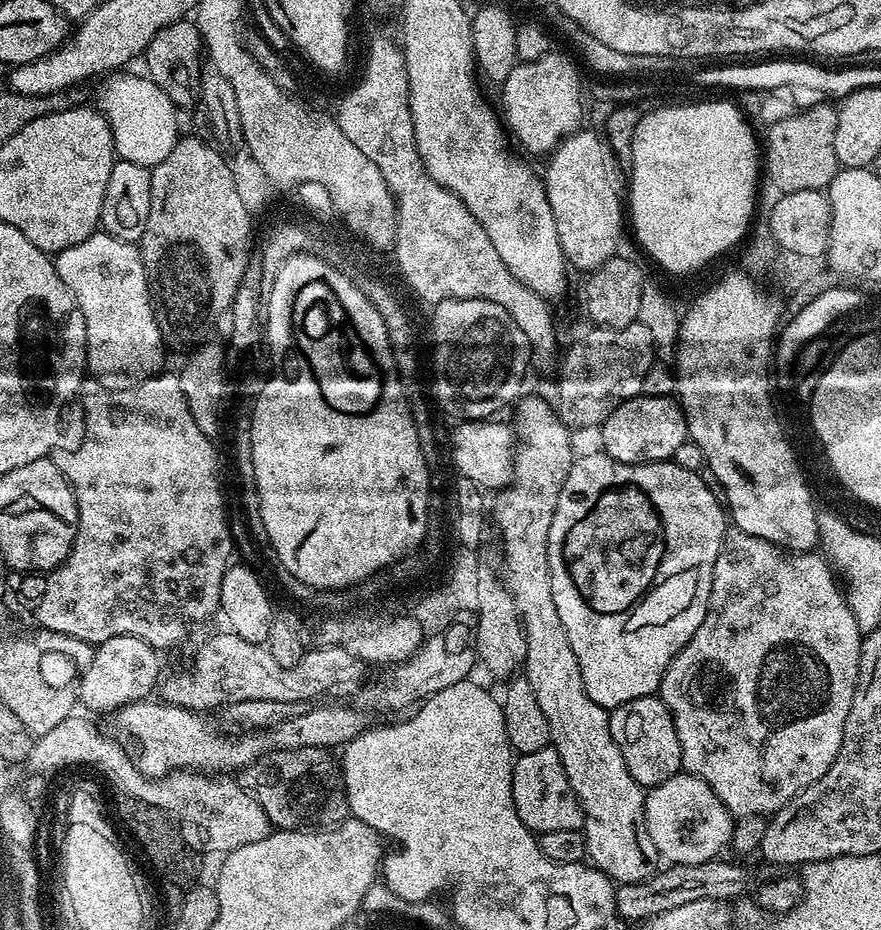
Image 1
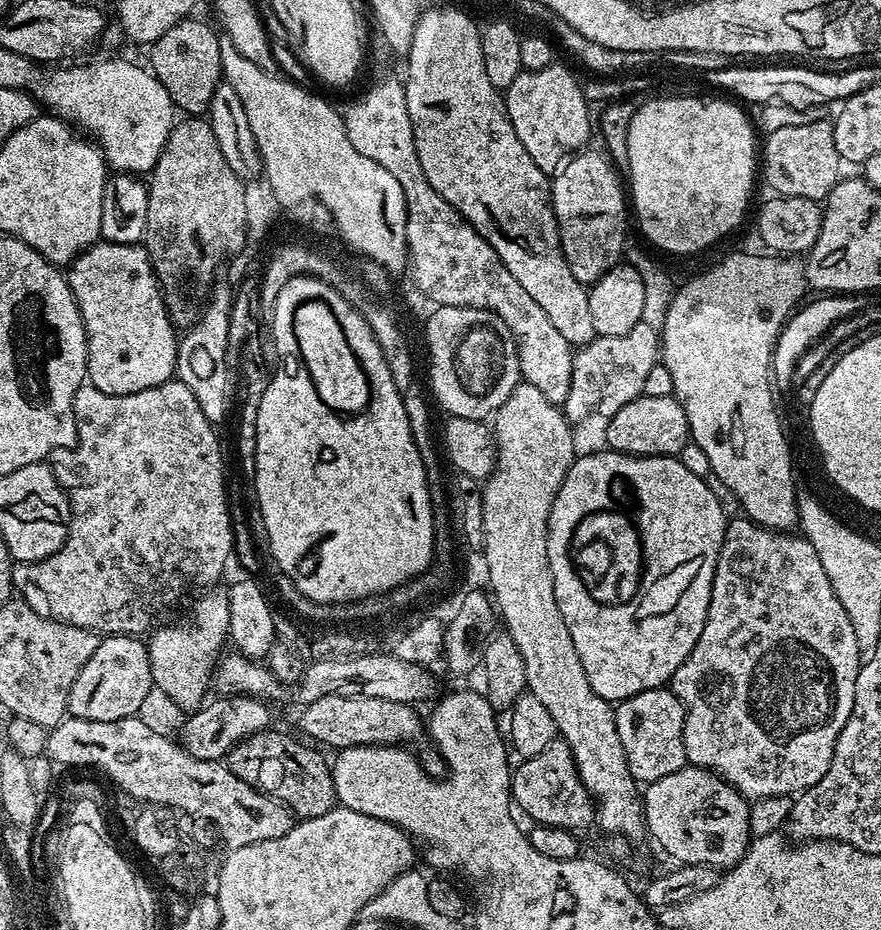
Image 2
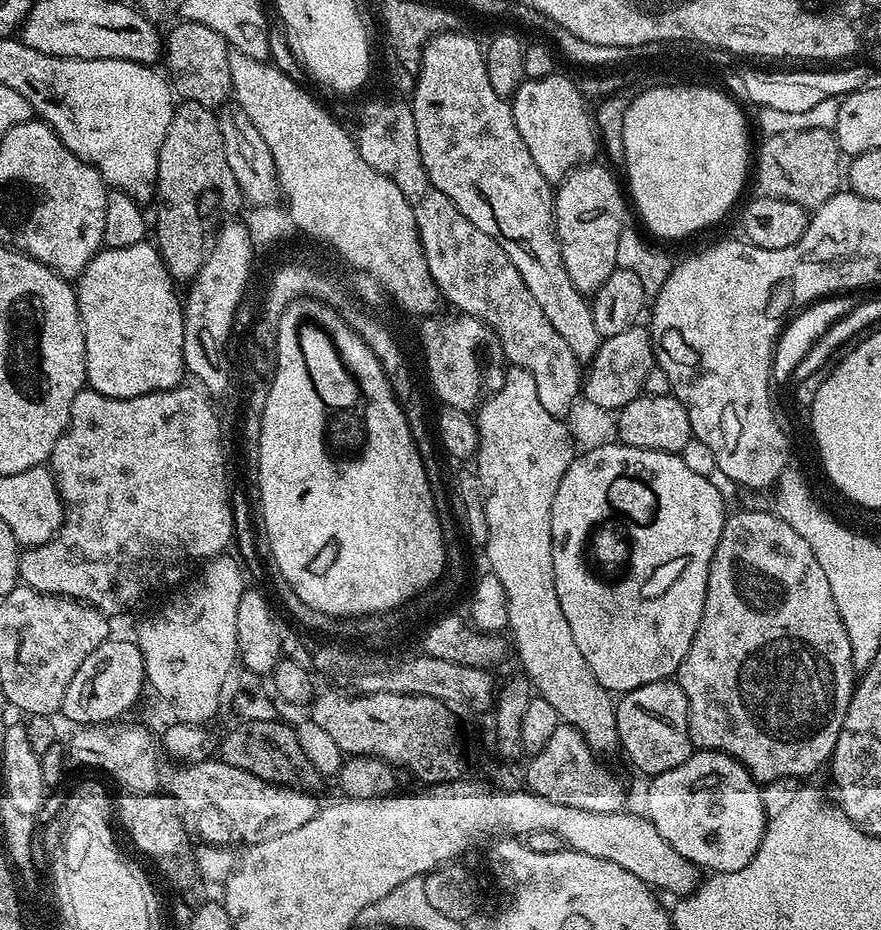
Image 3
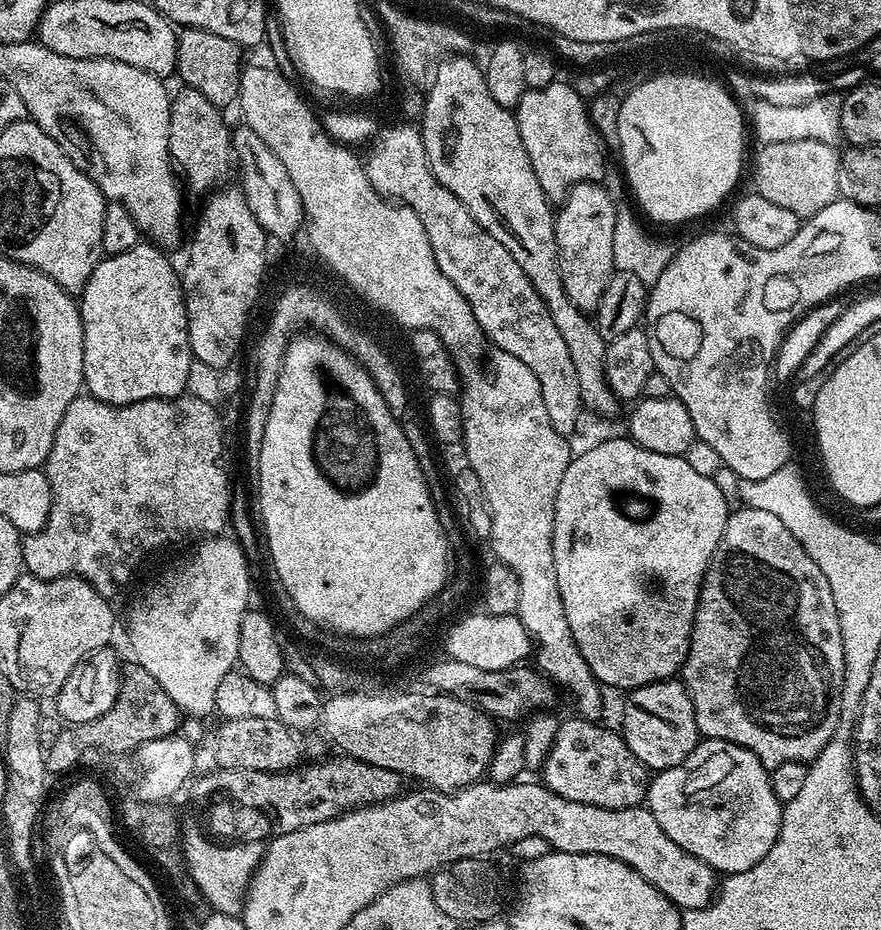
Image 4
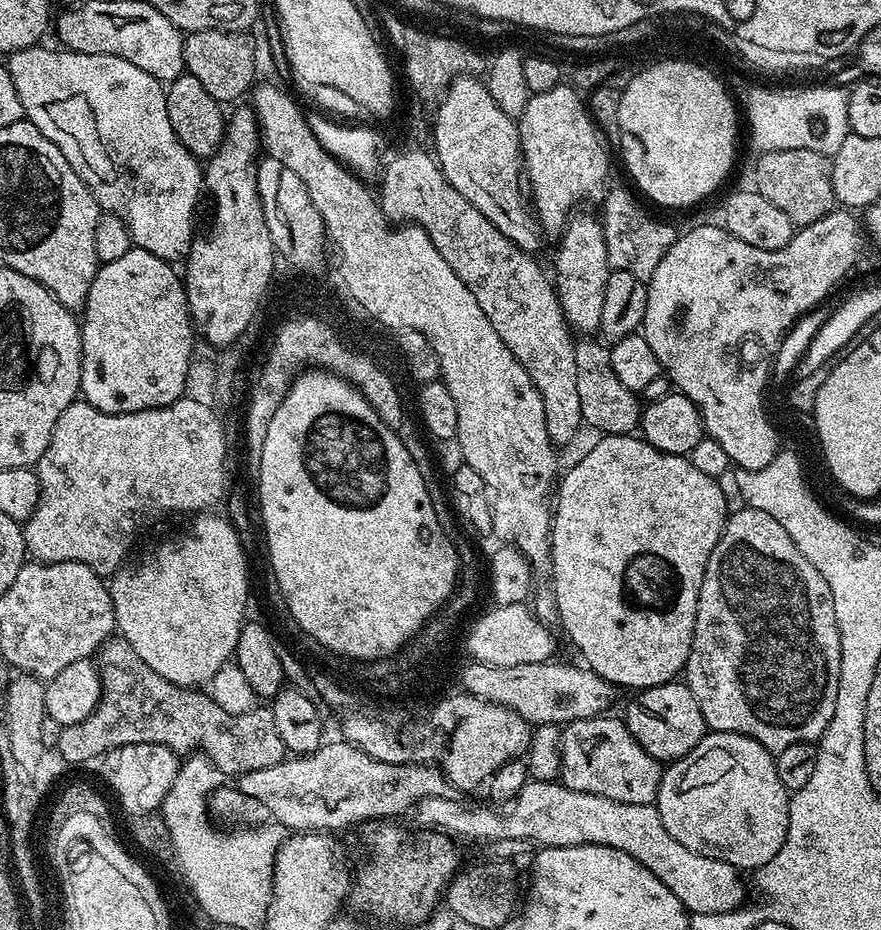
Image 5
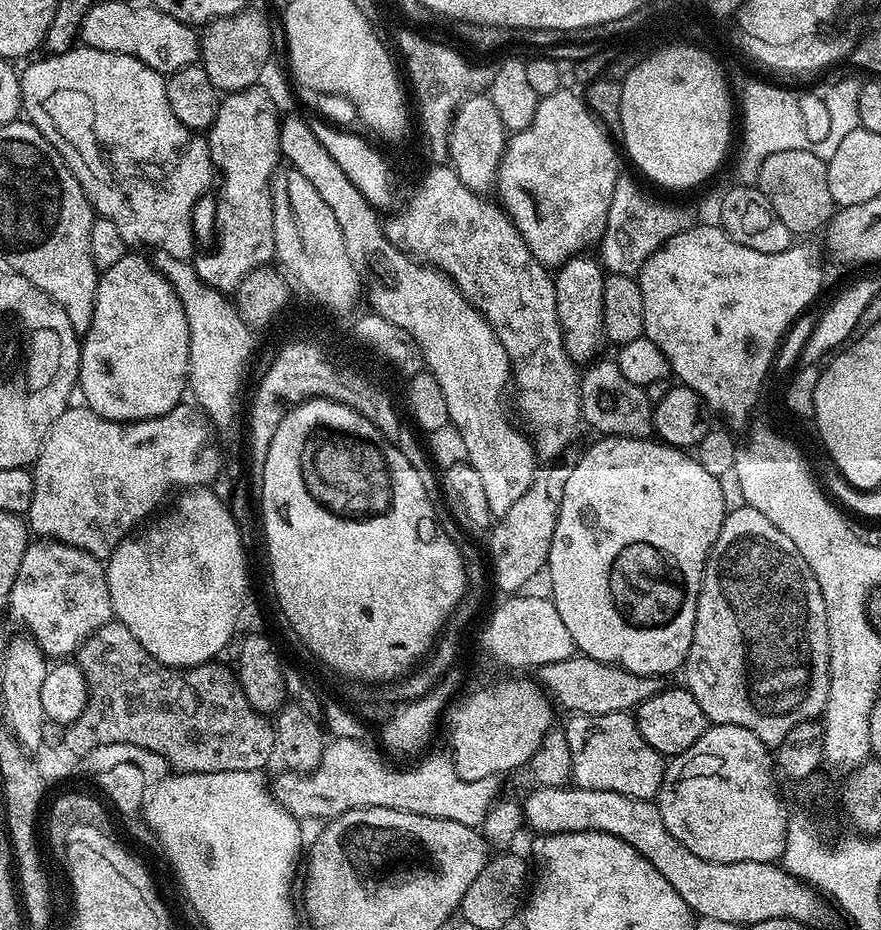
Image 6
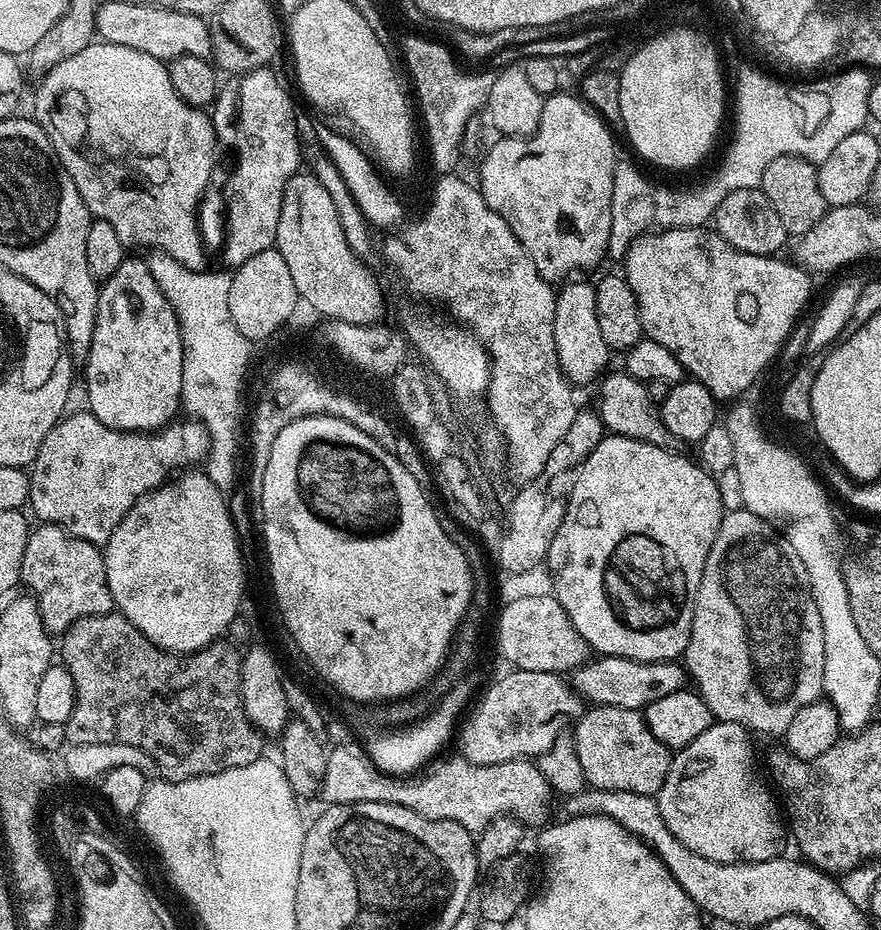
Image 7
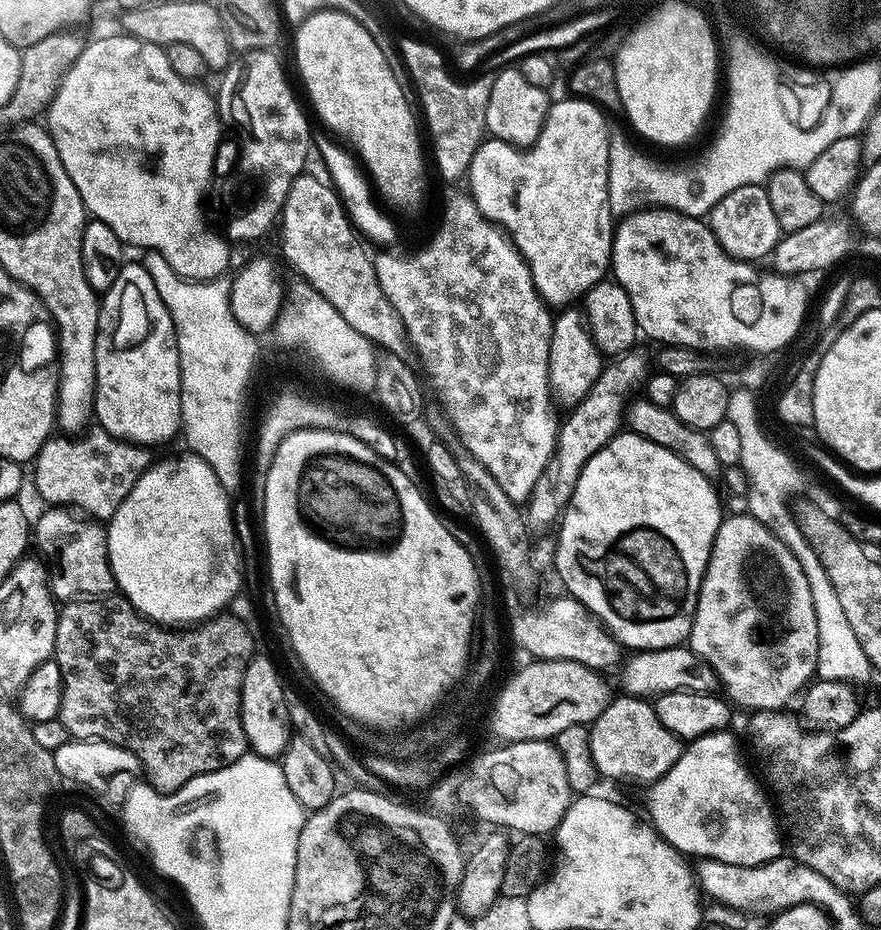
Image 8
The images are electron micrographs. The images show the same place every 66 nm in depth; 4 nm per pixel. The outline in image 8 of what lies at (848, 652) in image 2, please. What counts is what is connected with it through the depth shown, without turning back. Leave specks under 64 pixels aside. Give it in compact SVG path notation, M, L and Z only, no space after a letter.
M750 514L743 515L725 515L718 526L696 599L690 647L700 662L712 667L724 687L723 695L733 705L745 708L748 714L775 713L787 709L787 704L797 695L796 700L817 675L818 621L810 585L802 567L798 566L798 558L762 522Z

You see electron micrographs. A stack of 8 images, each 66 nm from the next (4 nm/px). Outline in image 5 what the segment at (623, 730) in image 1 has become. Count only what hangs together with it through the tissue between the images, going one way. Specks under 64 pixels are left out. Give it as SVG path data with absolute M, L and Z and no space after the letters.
M673 682L659 684L635 693L636 696L622 713L624 724L634 734L634 742L650 754L650 758L661 762L681 760L706 734L706 725L702 718L702 710L698 710L698 701L690 694L687 684Z

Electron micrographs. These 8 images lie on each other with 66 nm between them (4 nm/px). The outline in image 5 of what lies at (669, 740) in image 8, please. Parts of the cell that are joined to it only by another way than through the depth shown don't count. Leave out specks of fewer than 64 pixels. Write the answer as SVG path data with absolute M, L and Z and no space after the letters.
M601 714L570 722L563 725L563 730L560 776L567 788L586 794L598 794L602 798L614 798L614 802L655 804L662 775L661 761L650 758L650 754L646 754L646 750L642 750L642 746L634 742L634 734L630 734L623 719L616 717L615 720L612 714Z

